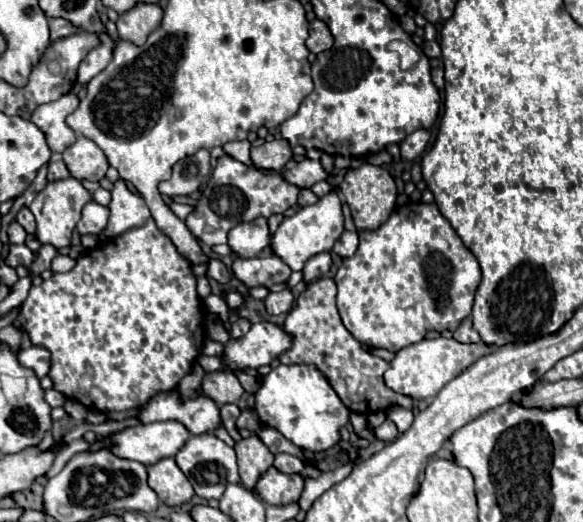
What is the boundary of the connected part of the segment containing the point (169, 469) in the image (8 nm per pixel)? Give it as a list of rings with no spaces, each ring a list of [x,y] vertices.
[[[163,458],[147,468],[149,486],[167,506],[183,506],[193,498],[193,486],[187,476],[177,468],[173,458]]]

